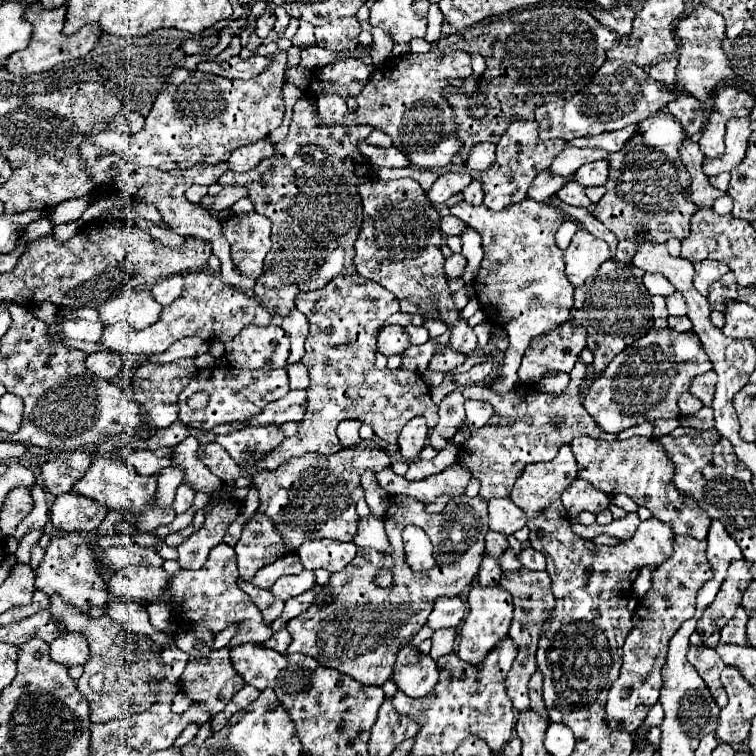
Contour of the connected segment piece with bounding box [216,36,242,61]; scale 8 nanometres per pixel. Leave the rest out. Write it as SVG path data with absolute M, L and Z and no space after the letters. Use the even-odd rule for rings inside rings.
M235 36L230 45L216 57L216 61L226 61L228 57L238 56L242 49L240 37Z

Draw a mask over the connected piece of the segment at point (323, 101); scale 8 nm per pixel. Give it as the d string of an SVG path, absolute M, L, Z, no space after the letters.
M324 95L316 99L318 103L318 113L322 123L342 123L342 117L346 115L348 107L342 97L336 95Z

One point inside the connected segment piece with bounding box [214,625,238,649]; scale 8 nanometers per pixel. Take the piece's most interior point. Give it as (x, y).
(223, 637)

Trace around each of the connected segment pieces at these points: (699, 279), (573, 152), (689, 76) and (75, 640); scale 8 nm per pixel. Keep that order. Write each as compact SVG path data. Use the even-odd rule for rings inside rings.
M700 261L694 265L694 287L698 289L700 295L708 297L708 289L710 285L720 279L724 273L728 273L728 265L718 263L718 261Z
M566 147L564 153L560 153L556 157L556 161L552 163L552 173L556 175L572 175L576 173L576 169L580 169L580 165L584 163L592 163L592 161L598 161L598 159L610 159L610 153L604 151L604 149L576 149L576 147Z
M700 5L686 19L678 21L676 35L680 39L680 57L682 57L682 67L678 67L678 71L676 71L678 85L686 87L686 91L692 93L698 101L706 101L708 93L712 93L712 89L716 89L726 79L734 77L734 73L728 65L728 59L724 57L724 51L722 51L722 41L726 37L724 19L716 11Z
M64 633L50 643L50 659L62 663L66 667L84 665L90 657L90 649L86 637L82 633Z

